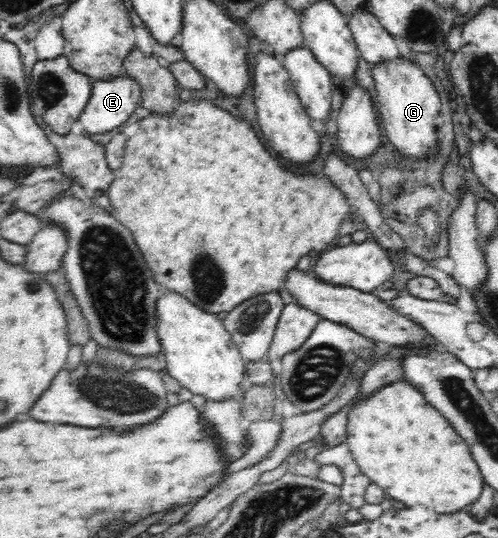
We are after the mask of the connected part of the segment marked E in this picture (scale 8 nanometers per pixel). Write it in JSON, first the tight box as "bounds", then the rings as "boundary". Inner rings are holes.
{"bounds":[79,70,143,133],"boundary":[[[125,70],[114,77],[98,78],[93,86],[90,99],[79,115],[79,120],[88,133],[104,133],[122,125],[141,103],[143,88],[141,81]]]}

